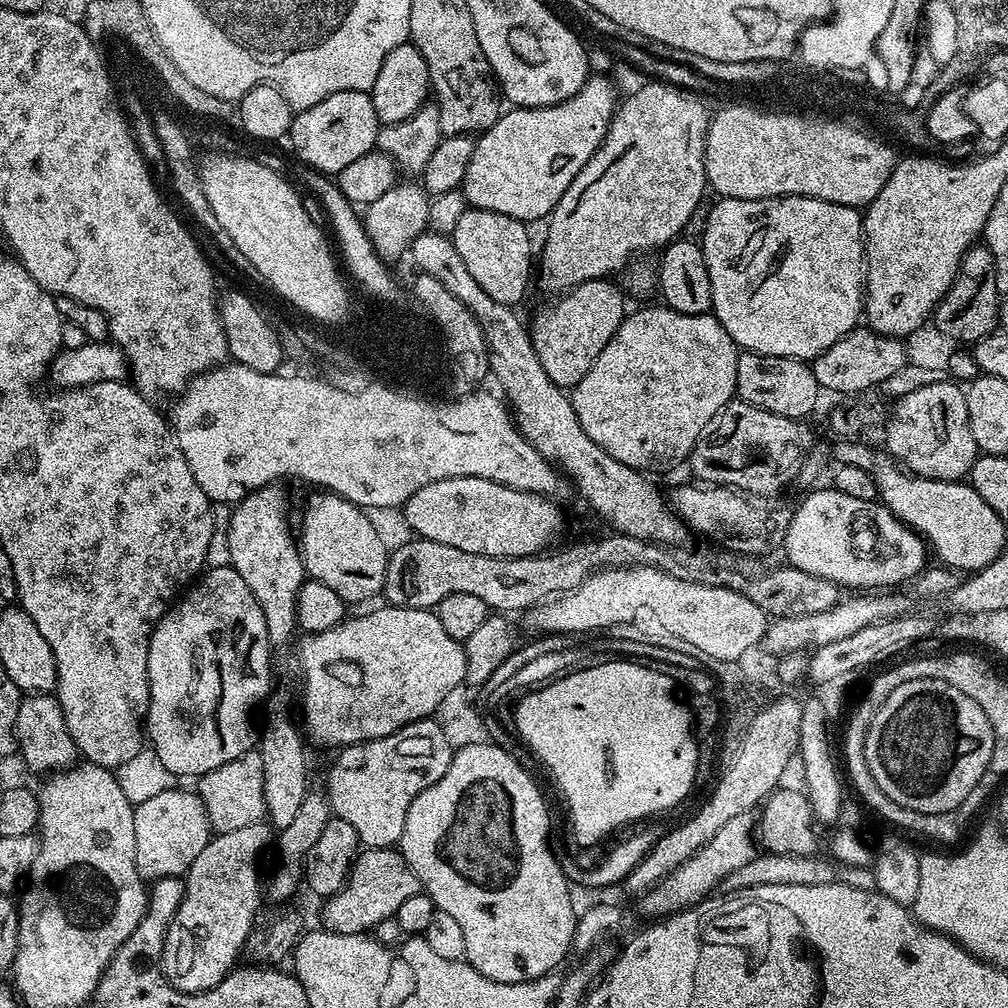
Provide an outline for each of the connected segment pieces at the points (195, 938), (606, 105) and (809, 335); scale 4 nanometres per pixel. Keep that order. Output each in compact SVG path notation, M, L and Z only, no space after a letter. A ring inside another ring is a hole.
M261 822L242 826L239 830L230 830L213 835L208 845L194 858L186 875L183 877L184 897L166 930L161 965L164 976L180 992L205 992L237 967L241 959L246 934L250 934L250 926L257 912L262 907L262 872L260 876L260 855L269 851L274 840L274 832L267 823Z
M604 74L589 75L588 81L578 94L566 102L545 108L513 107L513 112L505 111L485 132L479 133L474 154L470 154L470 166L466 166L466 178L462 191L469 205L482 210L494 210L494 214L506 214L515 220L543 221L551 216L554 206L566 194L570 182L590 162L604 140L612 115L618 107L616 88Z
M771 196L765 200L730 200L720 198L704 220L702 247L706 258L706 270L710 270L711 315L730 334L737 349L757 352L778 358L794 358L811 362L818 354L830 350L838 338L861 323L864 311L864 282L866 279L866 257L864 255L864 221L861 213L850 206L838 206L834 202L822 202L809 196Z

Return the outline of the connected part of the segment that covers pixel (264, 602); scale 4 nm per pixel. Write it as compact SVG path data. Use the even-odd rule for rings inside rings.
M276 482L268 484L240 501L232 508L228 527L230 566L242 574L246 586L250 586L250 594L254 594L258 606L262 606L268 642L273 649L282 647L292 635L297 635L296 599L306 579L298 540L293 525L292 528L288 525L288 496L279 487Z

